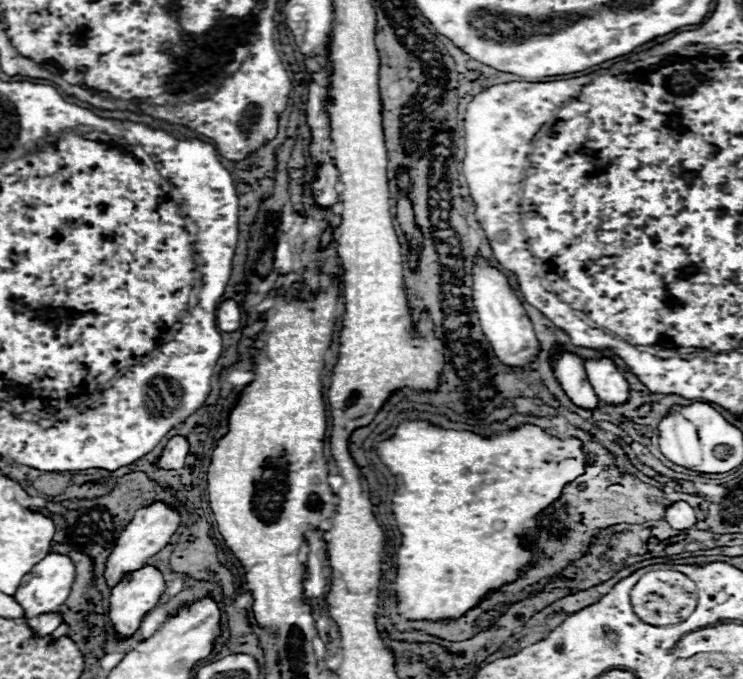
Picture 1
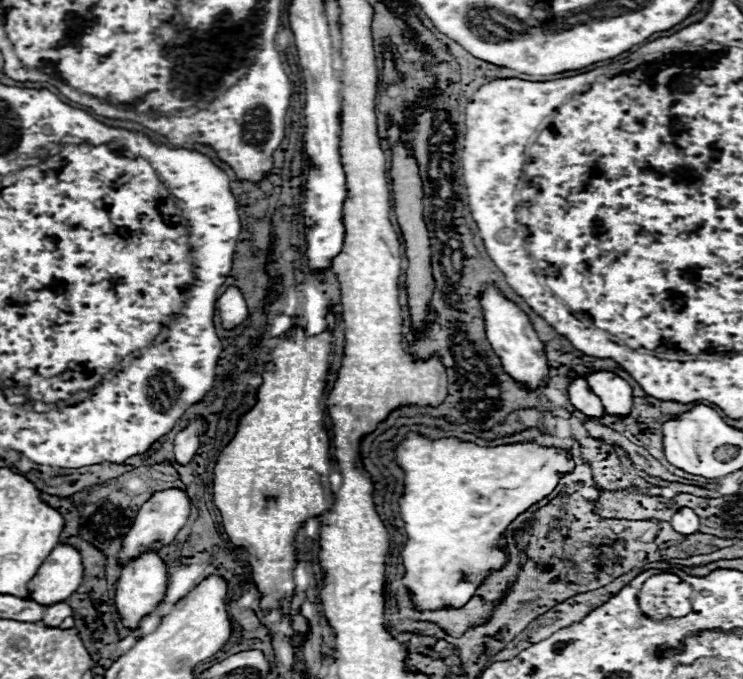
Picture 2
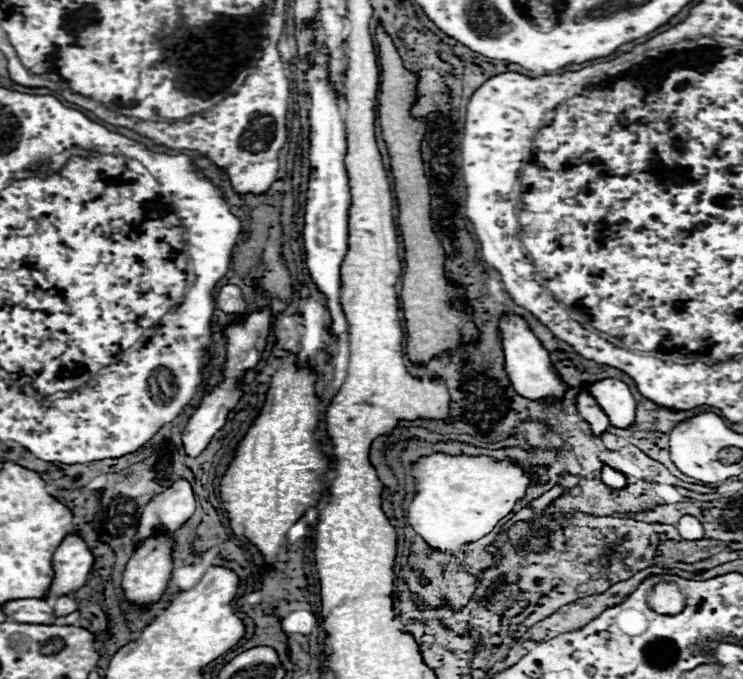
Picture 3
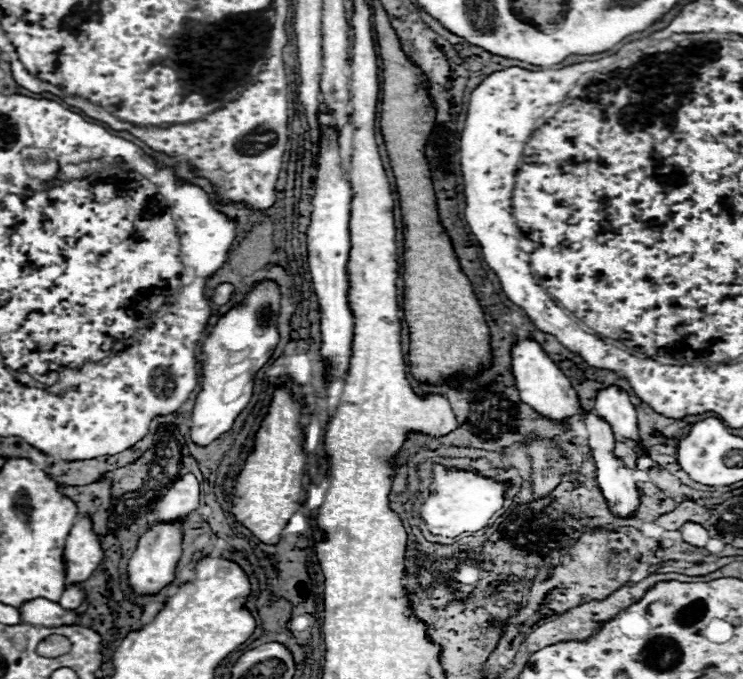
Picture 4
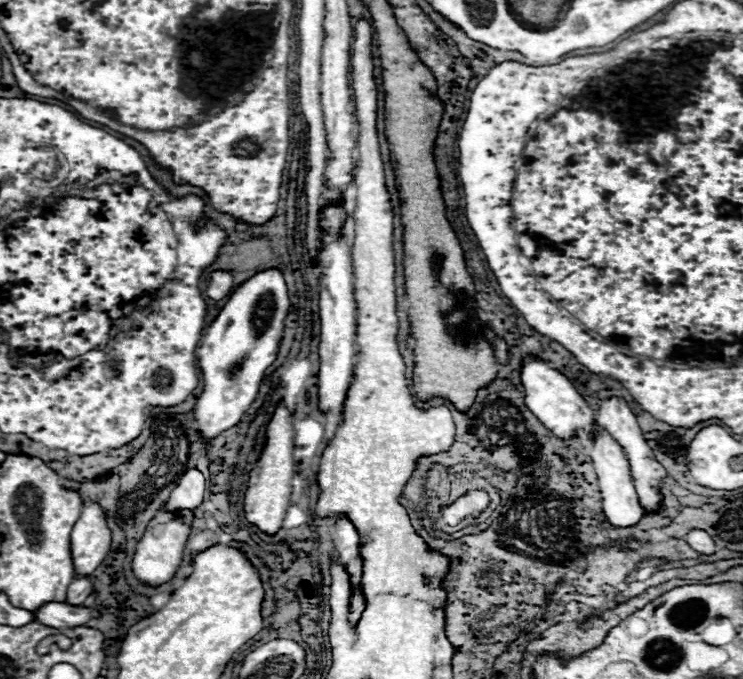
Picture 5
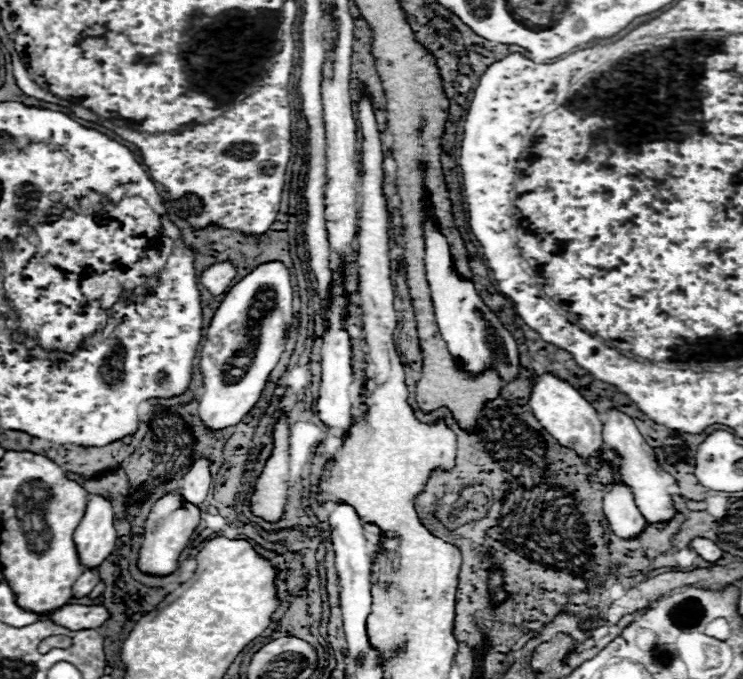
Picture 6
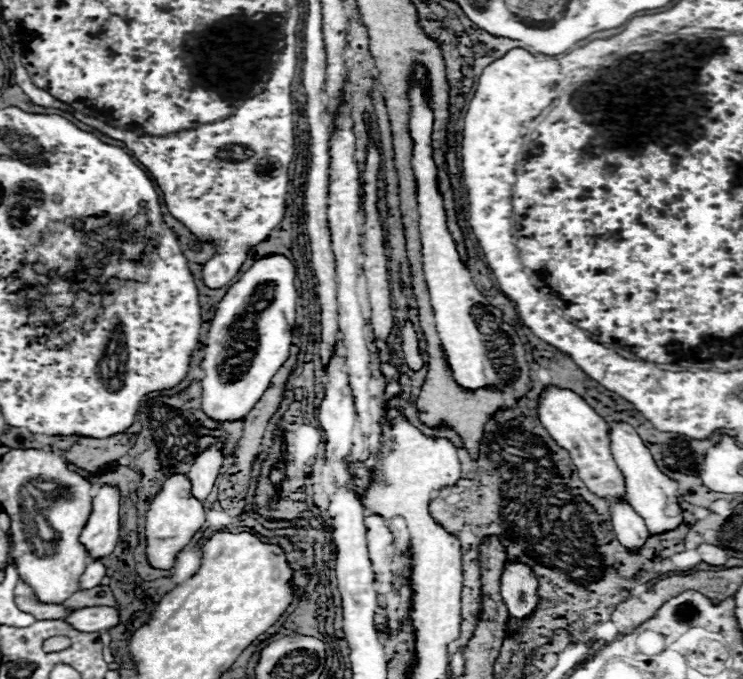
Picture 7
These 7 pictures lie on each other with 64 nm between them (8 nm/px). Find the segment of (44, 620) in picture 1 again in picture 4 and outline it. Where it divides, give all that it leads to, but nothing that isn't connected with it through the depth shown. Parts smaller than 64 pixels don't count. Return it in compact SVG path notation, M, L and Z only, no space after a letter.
M78 584L78 586L66 588L66 590L62 592L58 604L62 604L62 608L74 608L74 610L76 610L76 608L82 604L82 600L84 600L84 592L82 592L82 586Z

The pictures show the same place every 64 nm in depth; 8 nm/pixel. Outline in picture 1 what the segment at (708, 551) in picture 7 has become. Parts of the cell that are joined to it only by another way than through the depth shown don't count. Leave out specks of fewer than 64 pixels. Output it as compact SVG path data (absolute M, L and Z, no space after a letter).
M678 500L670 506L666 506L666 514L664 514L664 520L676 528L676 530L684 530L684 528L692 528L694 522L696 522L696 512L692 510L690 504Z

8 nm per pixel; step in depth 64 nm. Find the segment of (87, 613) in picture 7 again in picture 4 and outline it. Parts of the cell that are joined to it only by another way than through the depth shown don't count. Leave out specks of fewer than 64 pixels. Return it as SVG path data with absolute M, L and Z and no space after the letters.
M36 598L18 606L20 620L28 624L74 624L76 614L72 610L60 608L56 602Z

